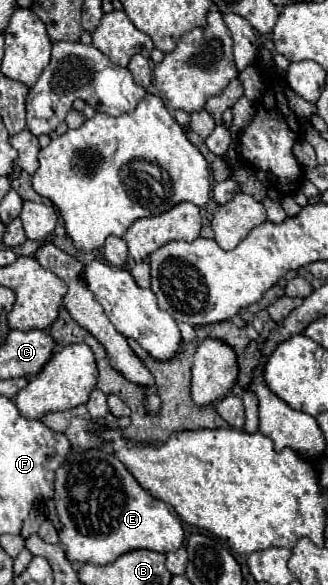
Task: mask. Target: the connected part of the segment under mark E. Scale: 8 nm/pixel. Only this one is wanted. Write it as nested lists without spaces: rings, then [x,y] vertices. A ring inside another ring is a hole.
[[[88,449],[84,453],[72,453],[66,459],[66,463],[56,471],[54,491],[56,491],[54,493],[56,511],[64,525],[64,529],[60,531],[60,543],[66,549],[68,561],[108,565],[108,563],[114,563],[120,555],[136,549],[170,553],[182,547],[184,529],[182,529],[180,517],[174,515],[166,503],[150,497],[130,475],[130,471],[108,451]]]

